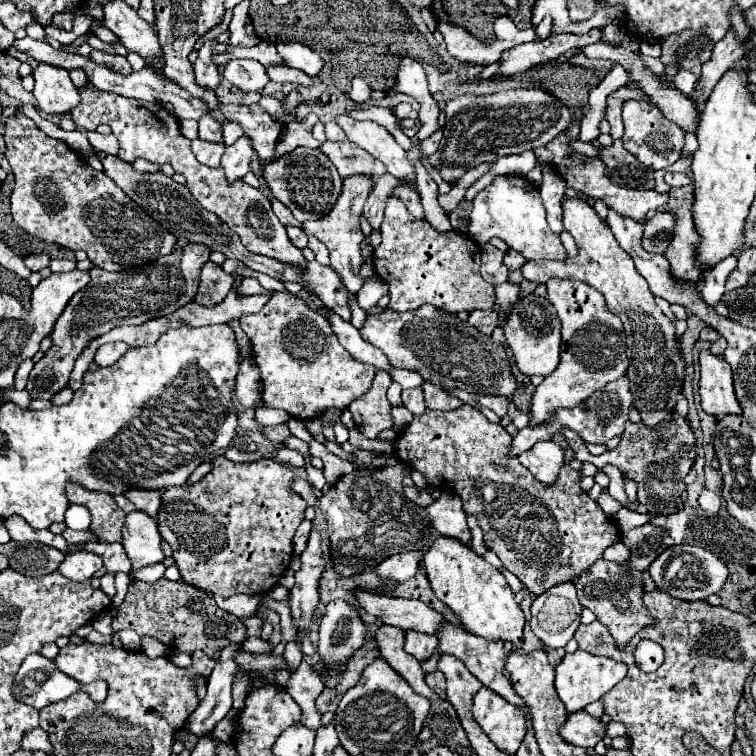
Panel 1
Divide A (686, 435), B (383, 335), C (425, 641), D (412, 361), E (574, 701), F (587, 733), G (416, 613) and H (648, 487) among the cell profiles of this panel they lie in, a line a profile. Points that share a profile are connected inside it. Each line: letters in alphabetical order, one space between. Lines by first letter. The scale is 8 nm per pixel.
A H
B D
C
E
F
G

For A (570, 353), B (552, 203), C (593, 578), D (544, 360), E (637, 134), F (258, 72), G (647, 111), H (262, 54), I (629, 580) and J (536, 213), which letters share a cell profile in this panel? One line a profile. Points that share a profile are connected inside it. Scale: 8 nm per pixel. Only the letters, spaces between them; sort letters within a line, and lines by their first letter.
A
B
C I
D
E G
F
H
J

